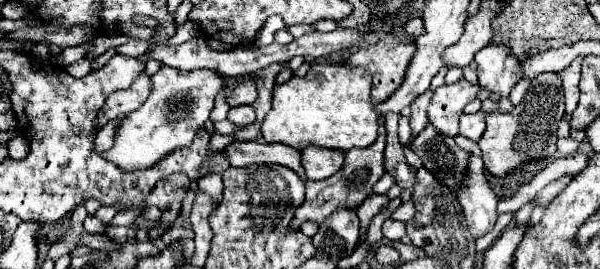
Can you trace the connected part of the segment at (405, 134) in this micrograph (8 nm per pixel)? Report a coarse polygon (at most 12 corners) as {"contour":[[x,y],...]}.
{"contour":[[400,117],[400,143],[410,145],[410,119]]}

